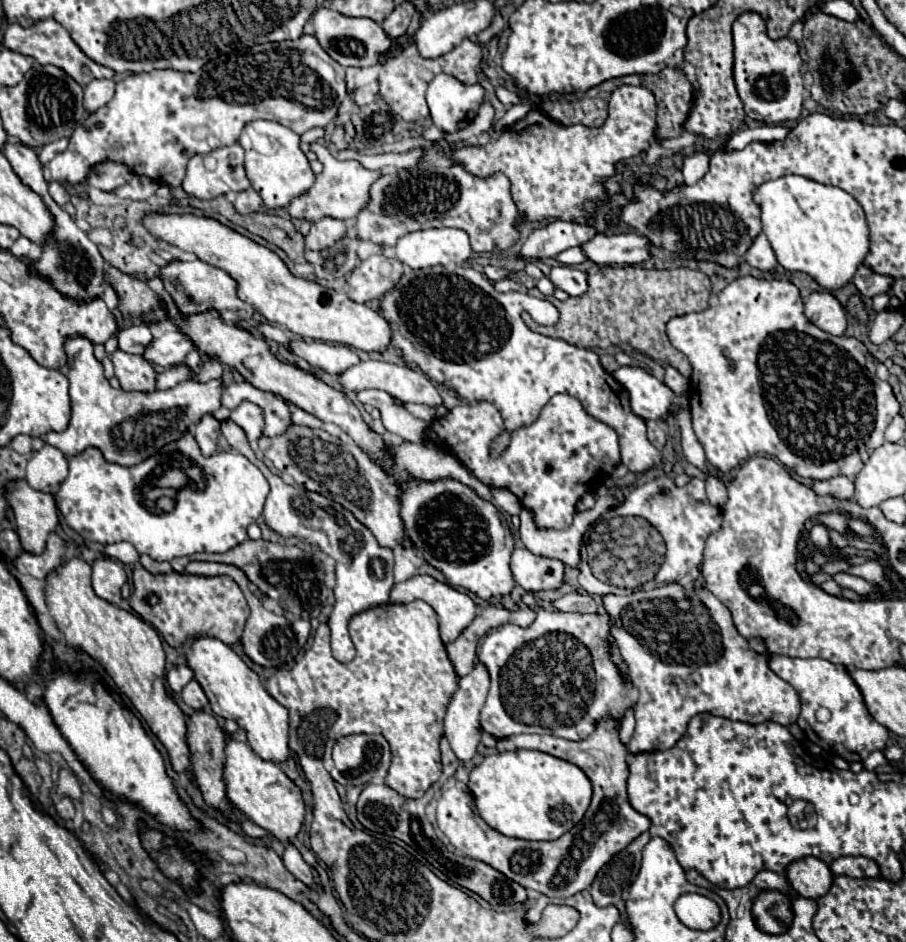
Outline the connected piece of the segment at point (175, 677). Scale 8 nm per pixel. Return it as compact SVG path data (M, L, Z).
M180 664L180 666L174 666L170 672L168 672L168 676L166 676L166 680L168 680L168 686L178 694L190 680L194 678L194 672L186 666L186 664Z

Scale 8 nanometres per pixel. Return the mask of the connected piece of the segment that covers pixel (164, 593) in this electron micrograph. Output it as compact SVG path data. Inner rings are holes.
M140 564L134 566L134 592L130 596L132 610L150 622L170 646L194 642L202 636L218 638L232 646L240 640L250 608L240 586L230 576L194 576L194 574L150 574ZM148 596L158 596L158 602L148 604Z

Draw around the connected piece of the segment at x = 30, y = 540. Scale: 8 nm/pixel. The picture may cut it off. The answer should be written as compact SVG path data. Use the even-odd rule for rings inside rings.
M10 480L6 484L4 498L14 512L22 548L32 554L40 554L46 546L48 534L54 532L58 524L54 496L30 488L26 480Z

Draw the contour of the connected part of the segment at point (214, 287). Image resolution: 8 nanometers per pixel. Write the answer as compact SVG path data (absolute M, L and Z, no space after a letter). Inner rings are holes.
M200 260L168 262L160 270L160 280L162 280L166 292L172 296L176 308L184 316L202 314L202 312L208 312L214 308L224 322L240 322L240 320L250 320L254 314L254 308L236 296L236 282L224 270L214 270L214 266L206 266Z

